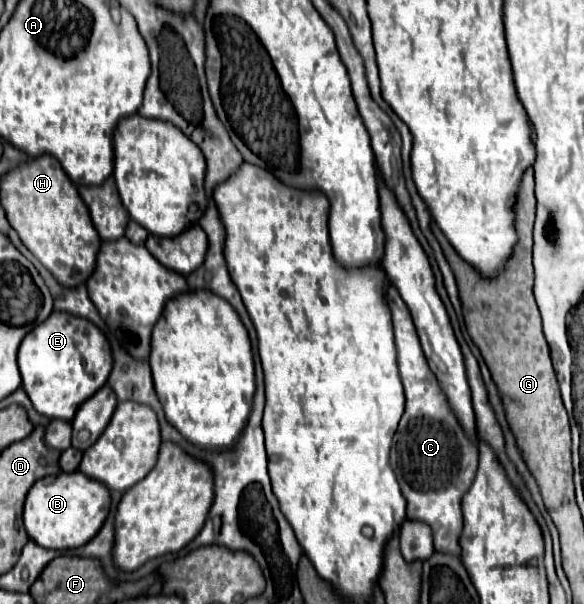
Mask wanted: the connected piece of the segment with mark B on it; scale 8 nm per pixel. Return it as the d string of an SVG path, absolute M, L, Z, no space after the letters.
M58 473L38 479L28 491L24 505L24 527L32 541L46 549L74 549L88 543L102 527L110 511L110 491L92 483L88 475Z

